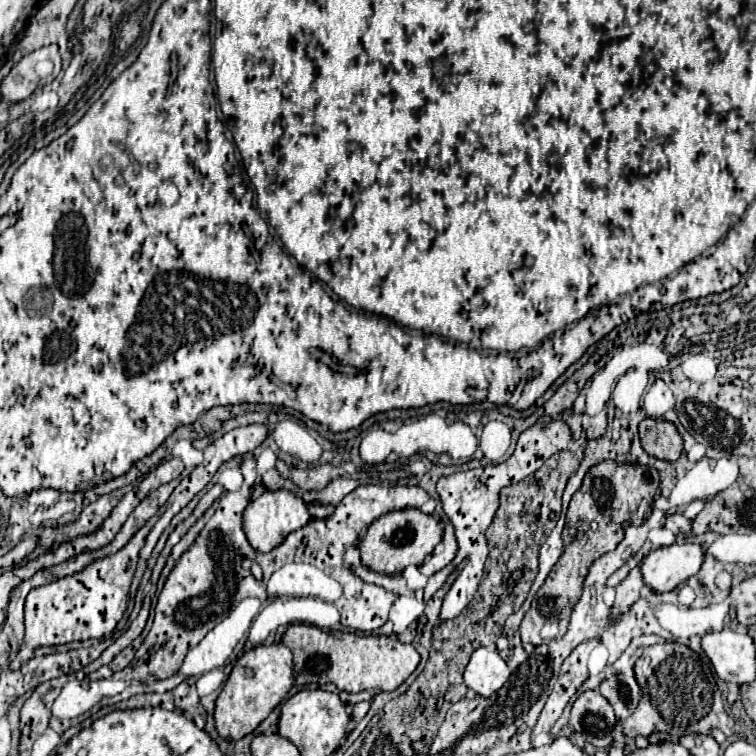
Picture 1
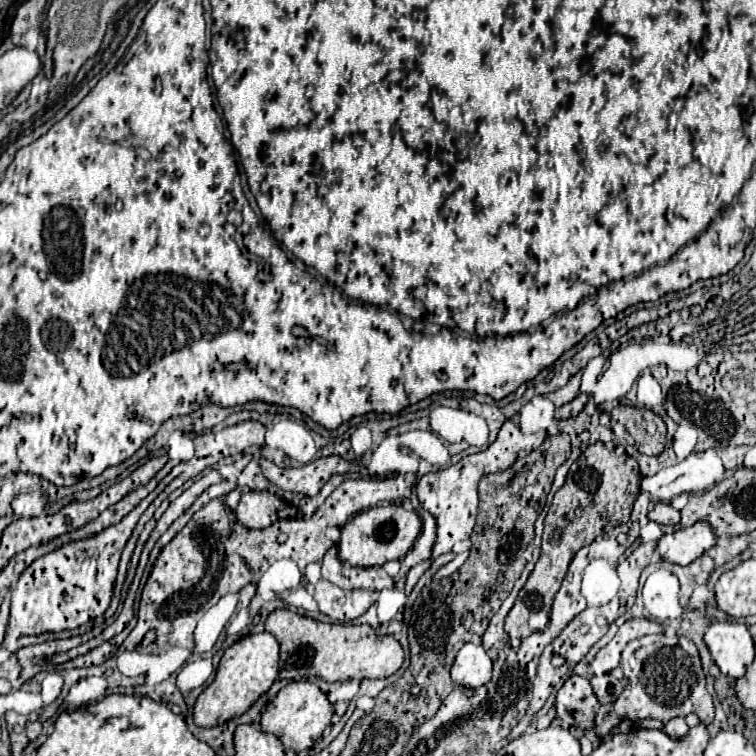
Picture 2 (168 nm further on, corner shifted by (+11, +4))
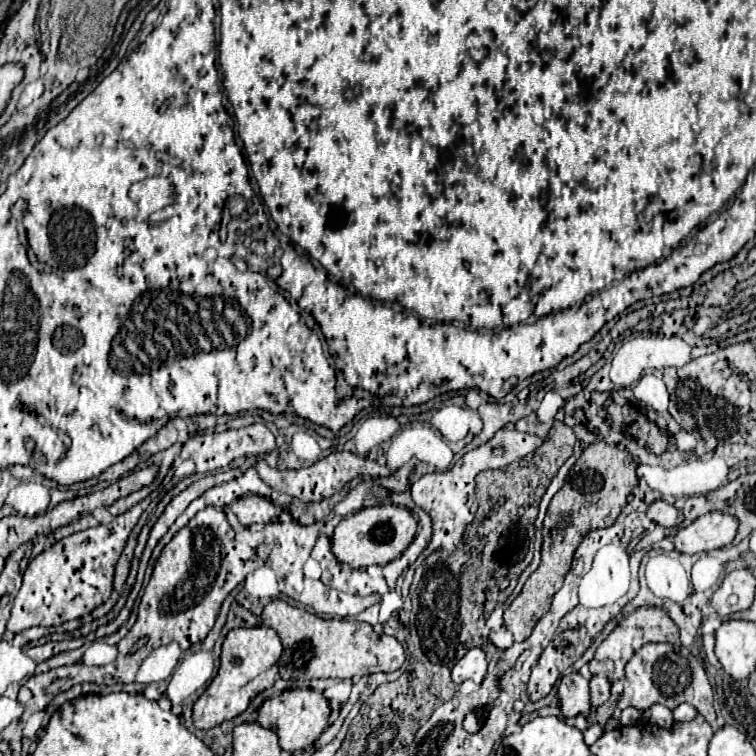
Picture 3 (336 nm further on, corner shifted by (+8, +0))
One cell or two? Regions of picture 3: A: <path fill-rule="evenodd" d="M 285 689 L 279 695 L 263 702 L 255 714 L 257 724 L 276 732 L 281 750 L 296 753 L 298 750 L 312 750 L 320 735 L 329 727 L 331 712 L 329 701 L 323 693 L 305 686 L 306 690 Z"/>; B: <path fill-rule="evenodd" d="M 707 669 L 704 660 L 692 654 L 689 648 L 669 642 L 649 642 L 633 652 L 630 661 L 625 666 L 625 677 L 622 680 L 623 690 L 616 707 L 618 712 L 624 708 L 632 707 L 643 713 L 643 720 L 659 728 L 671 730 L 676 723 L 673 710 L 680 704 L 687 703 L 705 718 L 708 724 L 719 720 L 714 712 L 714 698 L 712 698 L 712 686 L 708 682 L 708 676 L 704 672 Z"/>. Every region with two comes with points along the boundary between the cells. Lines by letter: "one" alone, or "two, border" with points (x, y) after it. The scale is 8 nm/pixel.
A: one
B: two, border (672, 710), (660, 703), (654, 703), (642, 712)

